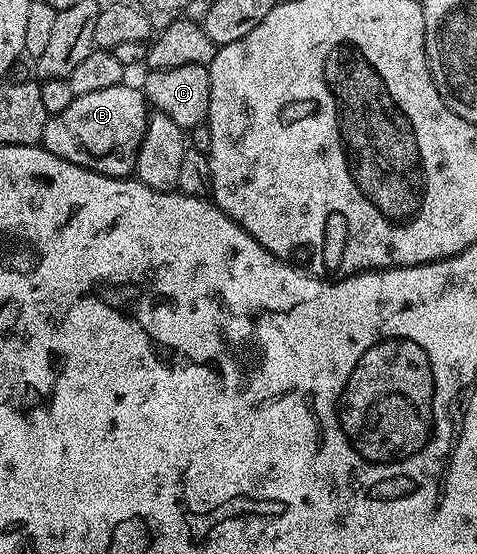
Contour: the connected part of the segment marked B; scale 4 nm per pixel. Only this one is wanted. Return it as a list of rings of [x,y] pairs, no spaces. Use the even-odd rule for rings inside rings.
[[[122,83],[105,90],[76,96],[73,103],[69,103],[69,107],[65,107],[65,111],[50,114],[44,125],[41,144],[53,155],[57,155],[69,163],[77,163],[77,167],[85,167],[89,171],[106,177],[130,178],[135,172],[137,151],[141,147],[141,139],[145,135],[148,116],[149,106],[146,97],[136,86],[134,89],[128,83]]]

